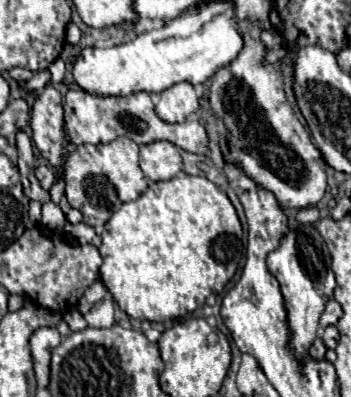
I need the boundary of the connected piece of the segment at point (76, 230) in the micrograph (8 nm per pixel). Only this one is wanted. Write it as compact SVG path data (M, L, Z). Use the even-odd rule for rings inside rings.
M80 222L80 224L70 224L67 223L63 232L65 234L70 234L72 238L76 238L80 244L94 244L94 246L100 246L100 236L98 236L98 232L92 228L92 226L88 226L88 224L84 224L84 222Z

